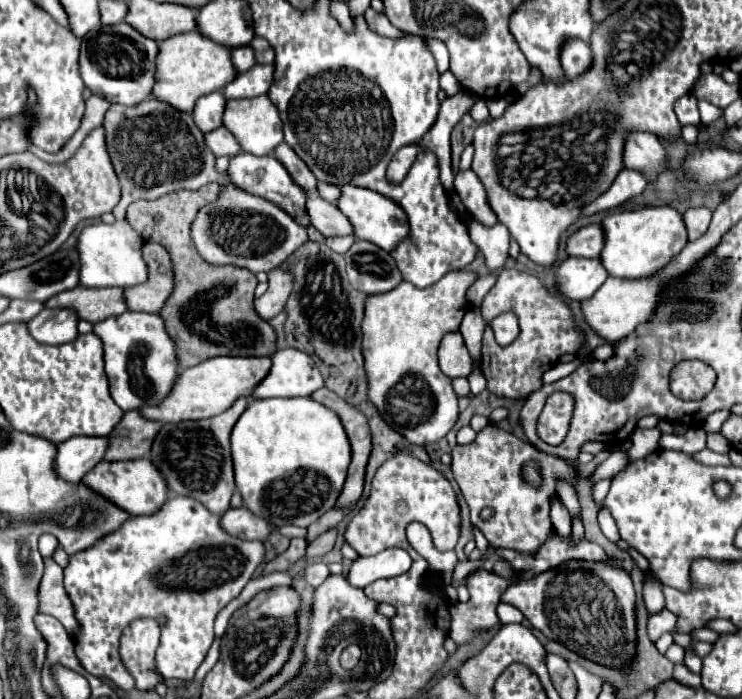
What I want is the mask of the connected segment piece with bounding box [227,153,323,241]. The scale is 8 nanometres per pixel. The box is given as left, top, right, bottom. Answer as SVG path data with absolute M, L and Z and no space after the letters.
M239 153L239 155L231 157L227 175L229 175L229 179L231 179L231 183L235 187L239 187L239 189L243 189L247 193L259 195L259 197L279 205L287 215L291 215L299 225L303 225L307 229L311 241L323 241L323 237L309 225L307 211L305 211L305 197L307 197L307 193L299 185L293 183L293 179L289 177L287 169L275 157L251 157L249 153Z

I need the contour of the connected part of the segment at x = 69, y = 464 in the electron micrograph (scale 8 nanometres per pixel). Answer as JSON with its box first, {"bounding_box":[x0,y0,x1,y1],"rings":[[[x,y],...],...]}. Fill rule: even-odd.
{"bounding_box":[55,437,107,483],"rings":[[[71,437],[57,445],[55,471],[67,483],[79,483],[107,451],[107,437]]]}

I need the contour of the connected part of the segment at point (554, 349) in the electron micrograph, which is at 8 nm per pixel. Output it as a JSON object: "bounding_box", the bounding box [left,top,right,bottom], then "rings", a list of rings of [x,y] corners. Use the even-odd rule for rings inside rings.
{"bounding_box":[481,269,583,397],"rings":[[[503,269],[497,277],[497,283],[485,295],[481,305],[483,319],[487,323],[483,335],[483,355],[481,355],[481,371],[487,379],[487,389],[499,397],[527,397],[529,393],[541,387],[541,375],[551,369],[559,355],[575,353],[581,347],[583,335],[573,325],[573,317],[569,307],[555,295],[551,295],[537,277],[517,271]],[[513,311],[519,319],[519,337],[501,347],[495,341],[491,321],[501,315]]]}

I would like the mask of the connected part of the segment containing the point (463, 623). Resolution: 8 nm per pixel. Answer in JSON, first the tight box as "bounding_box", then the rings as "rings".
{"bounding_box":[449,569,509,645],"rings":[[[479,569],[475,571],[473,575],[469,575],[467,579],[461,579],[460,581],[452,580],[451,585],[455,588],[462,585],[465,581],[467,589],[469,589],[470,599],[467,603],[455,603],[451,607],[451,633],[449,637],[457,643],[457,645],[467,645],[471,643],[477,635],[483,635],[485,631],[489,631],[491,627],[495,627],[499,623],[499,617],[495,613],[499,601],[501,601],[501,595],[503,591],[509,587],[509,581],[493,575],[491,571],[487,569]]]}

